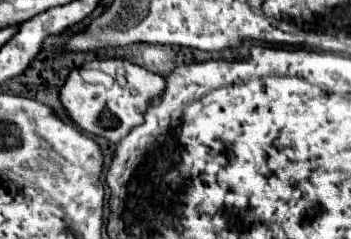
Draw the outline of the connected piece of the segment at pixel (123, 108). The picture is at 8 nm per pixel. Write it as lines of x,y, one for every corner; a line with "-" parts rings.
105,59
105,61
91,61
87,67
101,71
109,77
107,85
103,83
87,83
79,69
73,69
61,87
61,103
67,109
69,117
87,133
105,137
113,143
121,141
135,125
143,123
143,113
151,101
159,101
165,89
165,79
155,75
139,65
133,65
123,59

